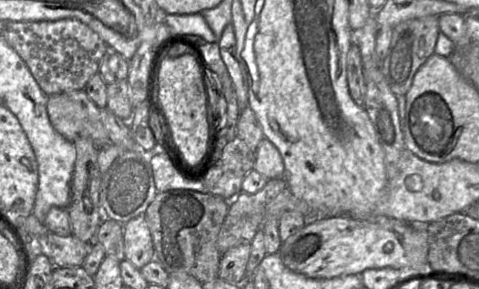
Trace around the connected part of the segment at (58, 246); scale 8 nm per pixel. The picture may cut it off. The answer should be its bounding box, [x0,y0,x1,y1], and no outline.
[38,231,92,267]

